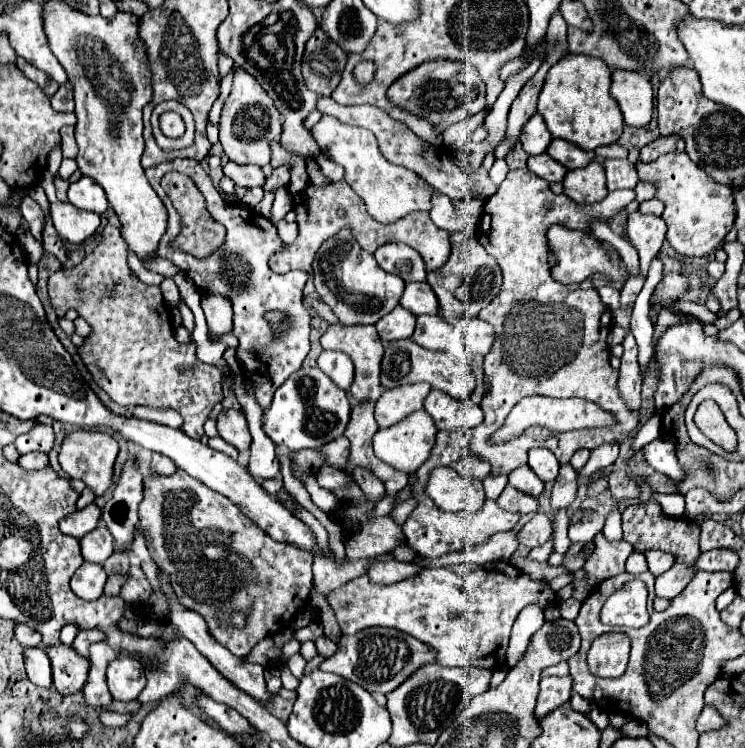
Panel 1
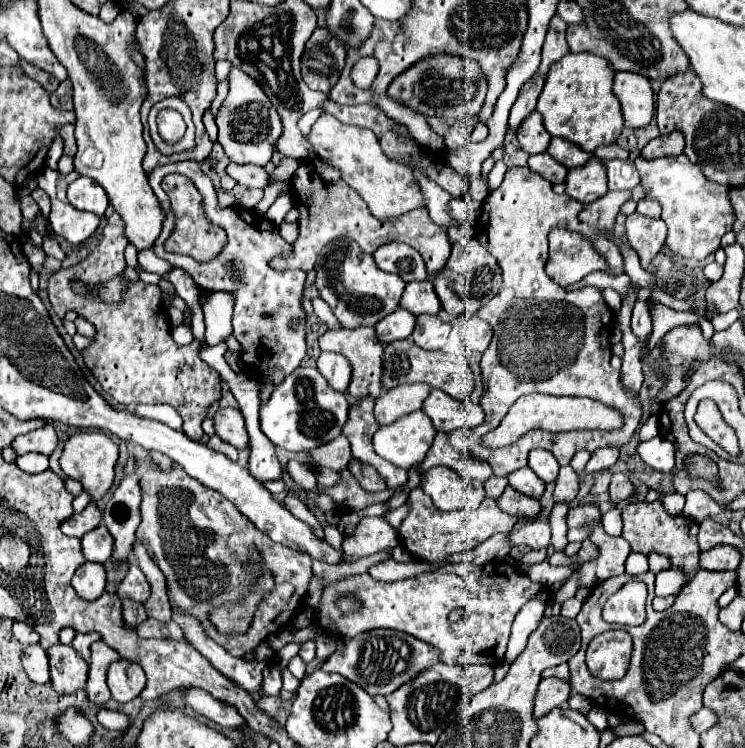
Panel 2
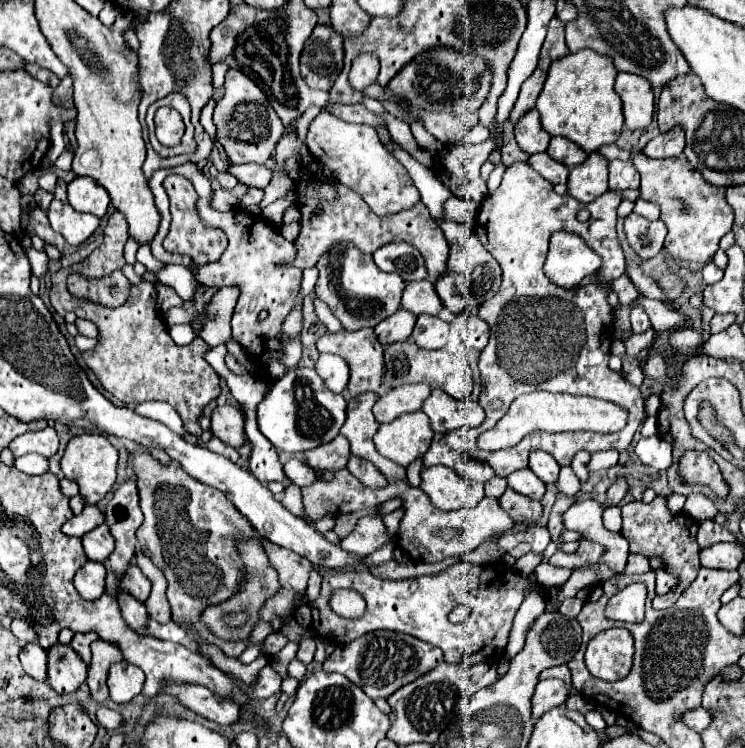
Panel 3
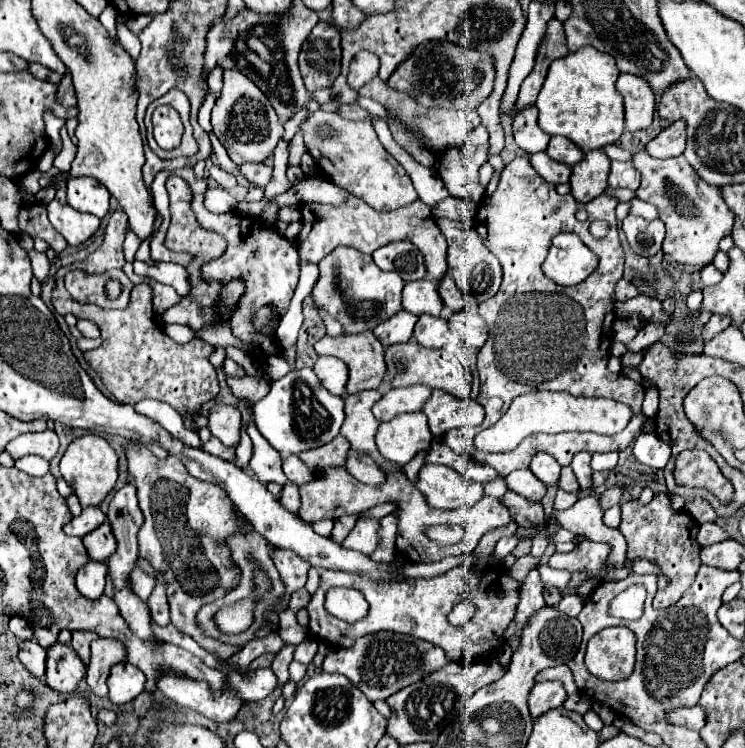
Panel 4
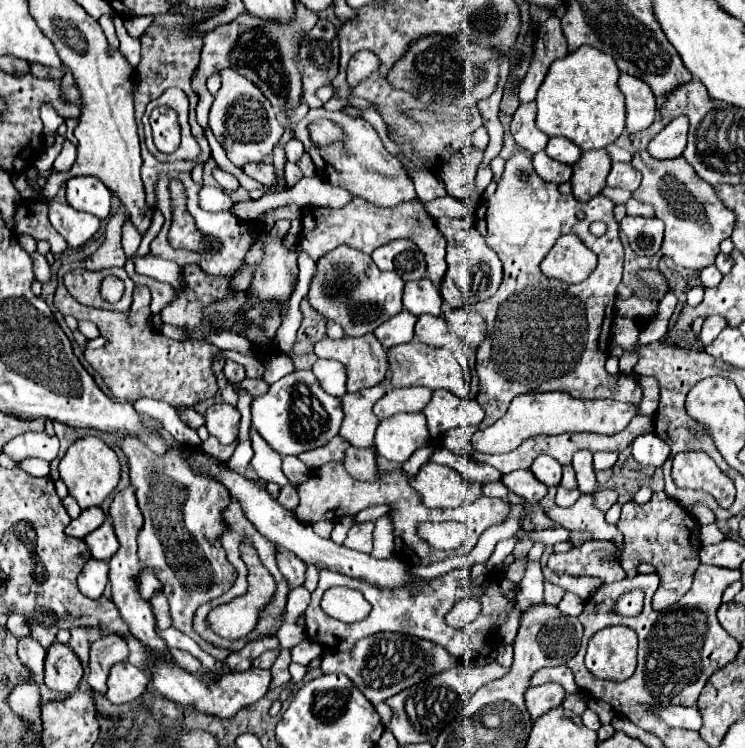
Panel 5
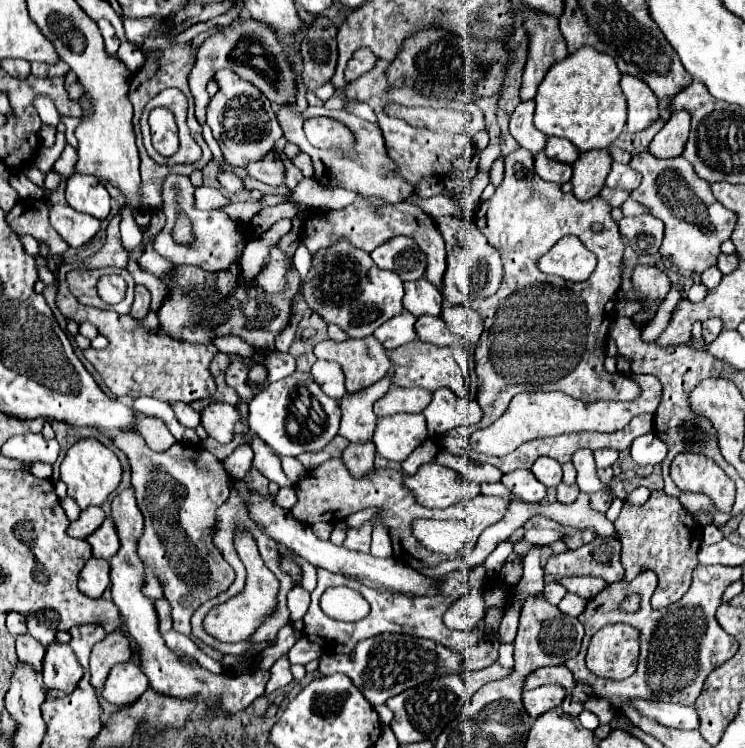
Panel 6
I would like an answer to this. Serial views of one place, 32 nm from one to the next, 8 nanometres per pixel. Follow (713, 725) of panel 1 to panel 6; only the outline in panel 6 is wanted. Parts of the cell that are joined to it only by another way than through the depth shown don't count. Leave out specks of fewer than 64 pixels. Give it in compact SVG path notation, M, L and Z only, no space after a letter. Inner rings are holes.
M634 700L632 706L644 714L652 716L664 726L670 728L682 728L682 730L696 730L700 726L700 718L696 714L694 706L680 706L680 704L666 704L666 702L646 702L646 700Z

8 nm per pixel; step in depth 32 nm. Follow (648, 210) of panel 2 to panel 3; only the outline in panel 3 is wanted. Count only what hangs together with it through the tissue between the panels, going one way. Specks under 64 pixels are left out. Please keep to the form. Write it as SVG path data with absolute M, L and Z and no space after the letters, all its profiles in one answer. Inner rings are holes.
M636 200L636 206L634 206L634 212L644 216L644 218L658 218L660 216L660 208L654 204L654 202L646 202L646 200Z

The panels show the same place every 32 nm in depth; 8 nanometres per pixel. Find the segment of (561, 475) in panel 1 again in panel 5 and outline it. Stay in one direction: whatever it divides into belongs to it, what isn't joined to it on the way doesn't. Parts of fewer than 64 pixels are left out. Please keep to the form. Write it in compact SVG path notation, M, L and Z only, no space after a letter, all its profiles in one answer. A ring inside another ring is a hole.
M570 464L562 468L562 480L560 480L560 486L568 488L568 490L572 490L572 488L578 486L578 484L576 484L576 476L574 476L574 470L572 470Z

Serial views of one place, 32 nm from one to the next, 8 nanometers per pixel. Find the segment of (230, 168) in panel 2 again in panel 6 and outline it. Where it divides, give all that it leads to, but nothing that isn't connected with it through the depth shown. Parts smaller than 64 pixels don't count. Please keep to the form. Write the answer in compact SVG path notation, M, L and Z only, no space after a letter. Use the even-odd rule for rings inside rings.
M260 160L246 166L248 176L270 184L270 186L282 186L284 184L284 164L276 160Z

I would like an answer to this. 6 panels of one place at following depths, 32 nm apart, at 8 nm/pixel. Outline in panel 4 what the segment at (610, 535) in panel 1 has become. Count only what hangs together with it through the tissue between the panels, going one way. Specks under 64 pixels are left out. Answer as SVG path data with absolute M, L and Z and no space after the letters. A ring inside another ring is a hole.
M612 506L610 510L604 512L604 524L610 526L610 528L620 526L620 506Z

